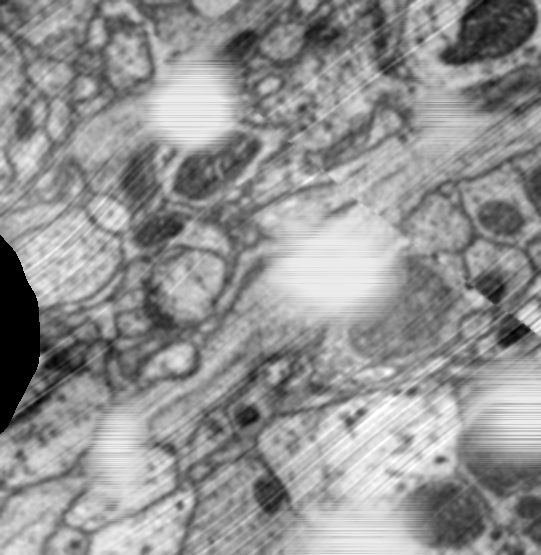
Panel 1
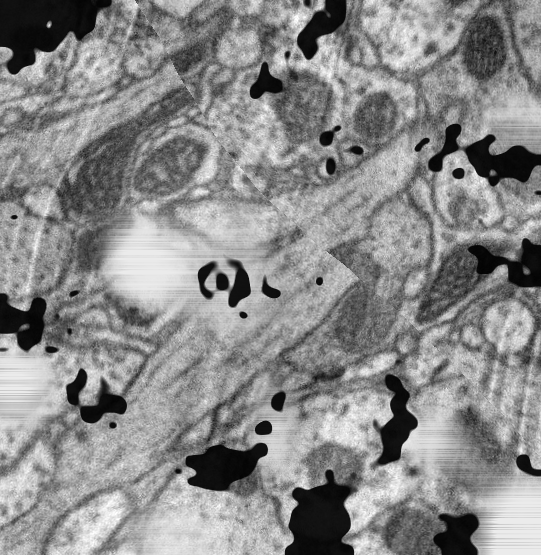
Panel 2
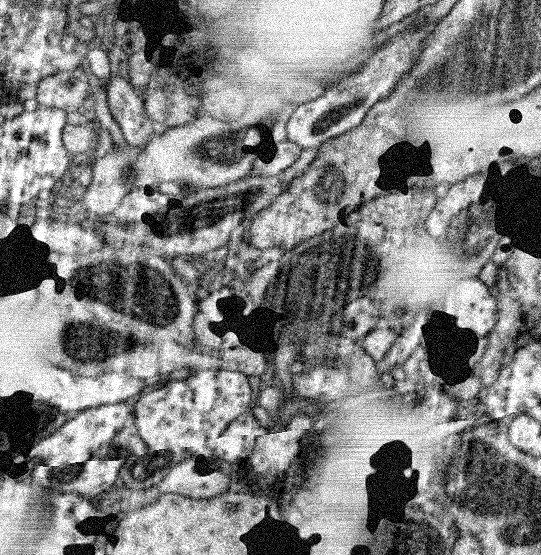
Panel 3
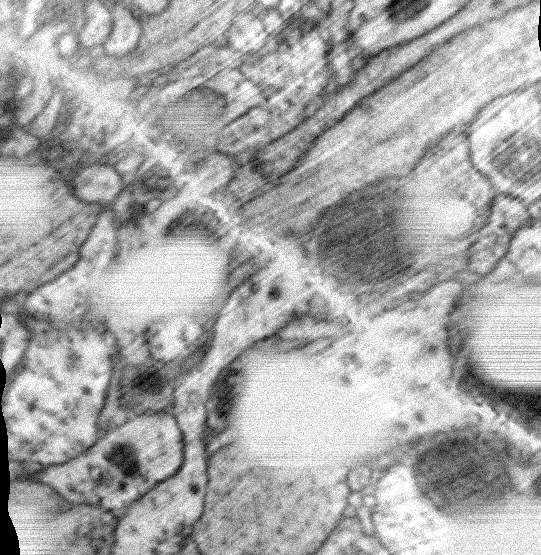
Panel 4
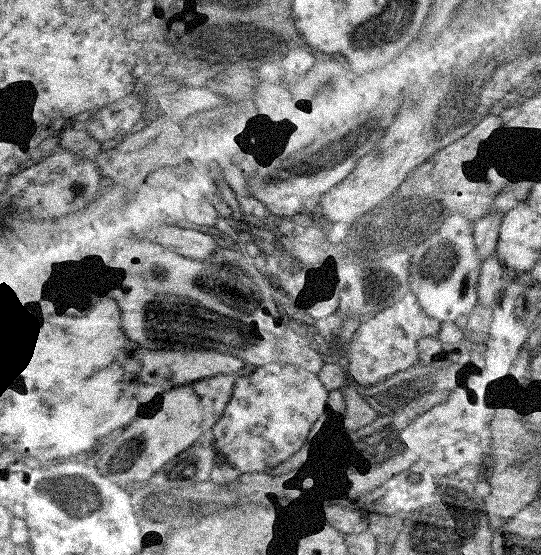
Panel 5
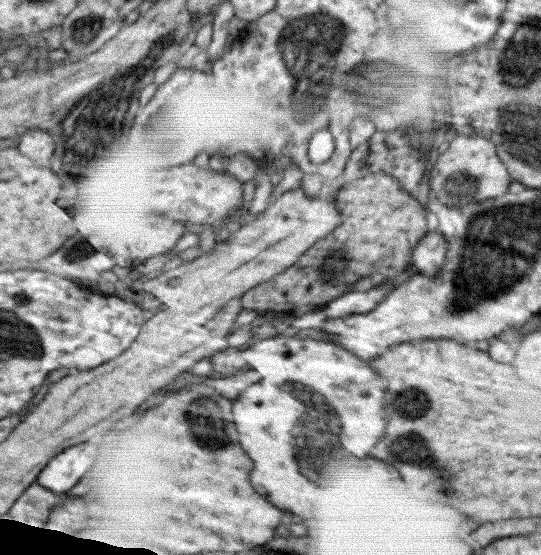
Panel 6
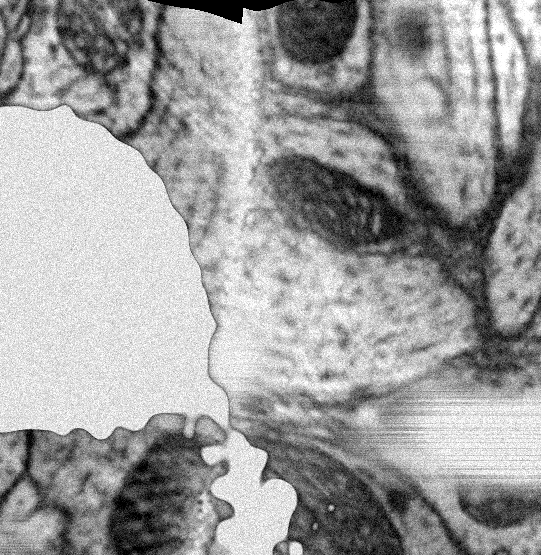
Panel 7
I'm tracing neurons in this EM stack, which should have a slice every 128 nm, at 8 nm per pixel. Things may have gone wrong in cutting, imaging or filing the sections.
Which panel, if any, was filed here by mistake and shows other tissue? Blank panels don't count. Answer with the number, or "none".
7

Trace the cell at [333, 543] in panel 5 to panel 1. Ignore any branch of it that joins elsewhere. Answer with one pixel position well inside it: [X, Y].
[250, 541]

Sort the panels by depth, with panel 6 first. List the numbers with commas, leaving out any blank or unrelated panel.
6, 2, 1, 4, 3, 5

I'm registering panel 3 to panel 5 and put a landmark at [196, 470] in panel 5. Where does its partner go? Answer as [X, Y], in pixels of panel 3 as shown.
[156, 470]

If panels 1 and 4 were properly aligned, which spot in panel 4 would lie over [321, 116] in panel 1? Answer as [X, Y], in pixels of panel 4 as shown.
[288, 96]

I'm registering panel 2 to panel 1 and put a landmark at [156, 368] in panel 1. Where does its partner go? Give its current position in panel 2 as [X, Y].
[118, 386]

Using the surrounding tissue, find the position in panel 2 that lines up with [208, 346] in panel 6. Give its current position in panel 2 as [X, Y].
[220, 379]

